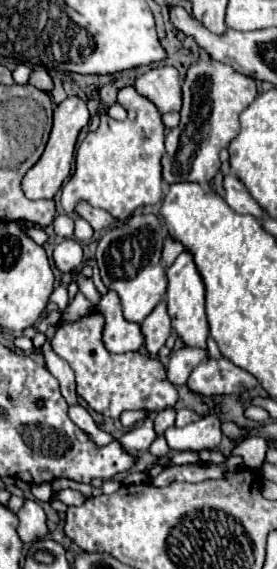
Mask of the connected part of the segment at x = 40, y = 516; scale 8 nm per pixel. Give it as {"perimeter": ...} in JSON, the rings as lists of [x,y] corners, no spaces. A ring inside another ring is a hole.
{"perimeter":[[[24,500],[24,506],[18,512],[20,526],[18,526],[18,536],[22,542],[36,542],[48,534],[46,526],[46,512],[42,504],[34,500]]]}

